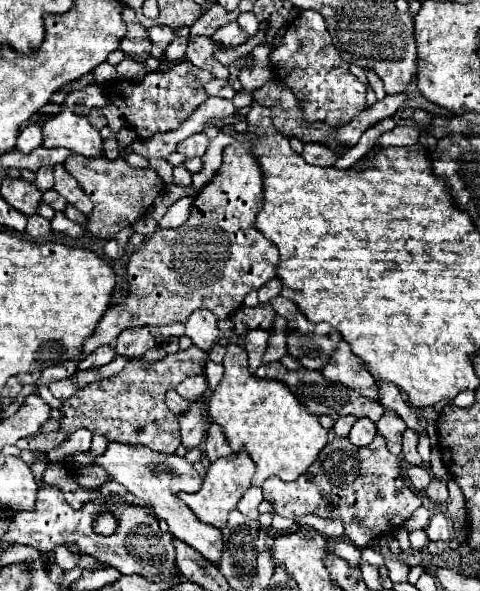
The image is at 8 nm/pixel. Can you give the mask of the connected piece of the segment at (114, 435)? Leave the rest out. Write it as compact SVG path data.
M197 346L167 354L153 364L145 364L141 358L131 358L119 374L101 382L93 382L91 386L77 390L69 400L65 400L59 408L63 414L59 420L59 430L73 434L79 428L87 428L93 434L103 434L107 442L147 446L159 454L175 454L177 446L181 444L179 424L177 416L165 404L165 394L185 378L203 374L205 360L207 352L199 350Z

